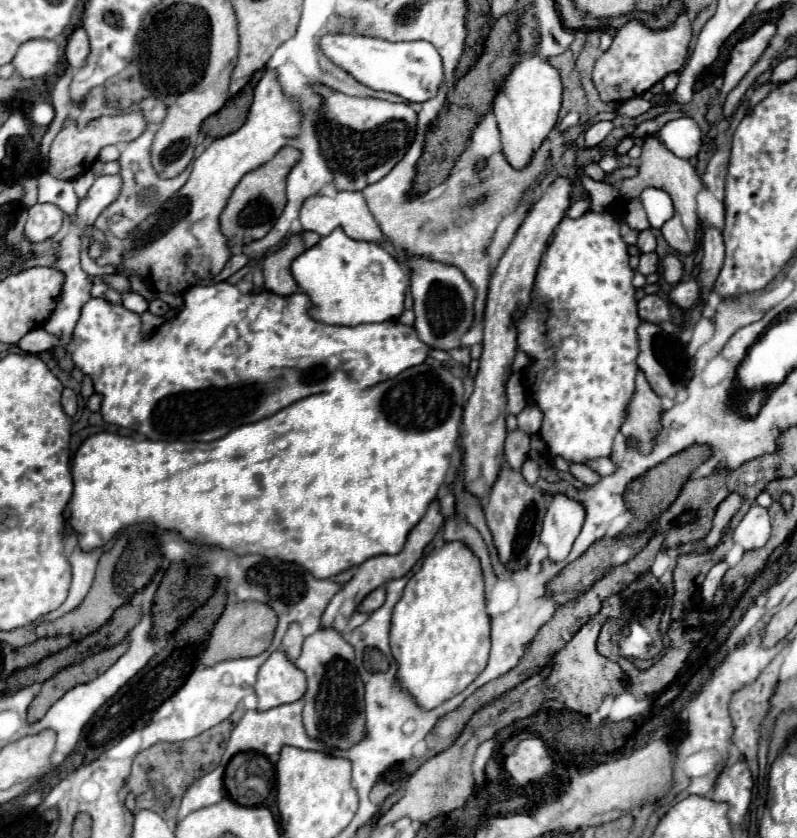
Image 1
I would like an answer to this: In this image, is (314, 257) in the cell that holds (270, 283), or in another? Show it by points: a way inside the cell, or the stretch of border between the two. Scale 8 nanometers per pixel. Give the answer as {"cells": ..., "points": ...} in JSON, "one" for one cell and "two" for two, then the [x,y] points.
{"cells":"two","points":[[297,292],[298,285],[296,285],[296,281],[294,281],[290,271],[292,261],[298,255],[304,253],[306,249],[316,245],[321,238]]}

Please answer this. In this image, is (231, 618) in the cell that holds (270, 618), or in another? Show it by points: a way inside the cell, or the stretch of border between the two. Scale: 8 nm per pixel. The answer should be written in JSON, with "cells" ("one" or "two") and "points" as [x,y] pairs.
{"cells":"one","points":[[235,617]]}

